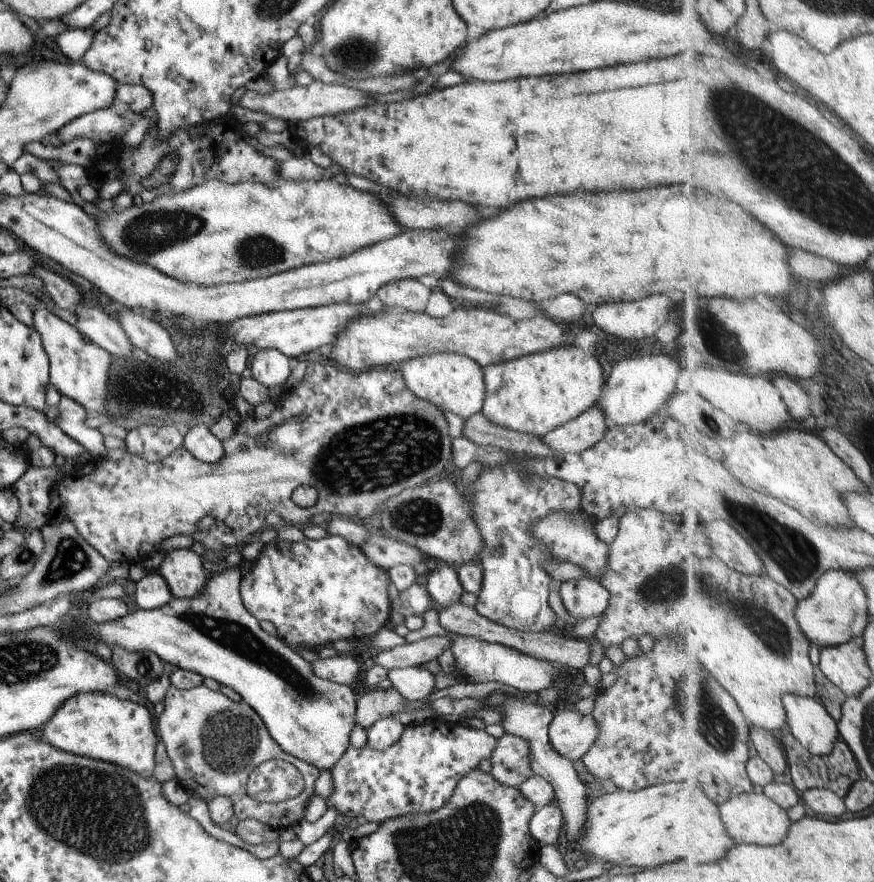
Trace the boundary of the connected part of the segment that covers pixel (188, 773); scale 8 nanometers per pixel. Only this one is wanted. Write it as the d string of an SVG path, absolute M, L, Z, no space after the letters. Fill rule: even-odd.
M202 684L183 691L169 686L162 700L163 710L156 716L156 737L165 745L176 781L188 795L200 797L205 802L215 796L225 796L231 802L232 814L237 821L254 819L275 830L292 827L304 818L320 772L311 764L283 753L269 737L259 716L247 704L232 702L218 690L207 689ZM269 759L289 762L301 774L303 789L292 800L255 802L245 794L251 770Z

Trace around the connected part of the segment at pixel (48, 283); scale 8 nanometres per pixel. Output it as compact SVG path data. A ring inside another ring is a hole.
M35 264L31 268L31 276L40 277L51 301L59 308L71 308L71 306L77 306L81 302L78 287L73 285L67 277L50 271L45 265Z

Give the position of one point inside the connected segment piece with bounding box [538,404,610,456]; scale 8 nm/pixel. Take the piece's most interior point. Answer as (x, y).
(576, 435)

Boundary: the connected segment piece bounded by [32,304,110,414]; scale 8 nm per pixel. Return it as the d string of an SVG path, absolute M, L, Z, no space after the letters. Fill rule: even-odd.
M39 304L32 307L32 314L32 328L39 334L48 360L48 384L51 384L59 395L71 398L83 406L84 410L97 414L105 413L110 355L89 341L75 326L57 318Z

